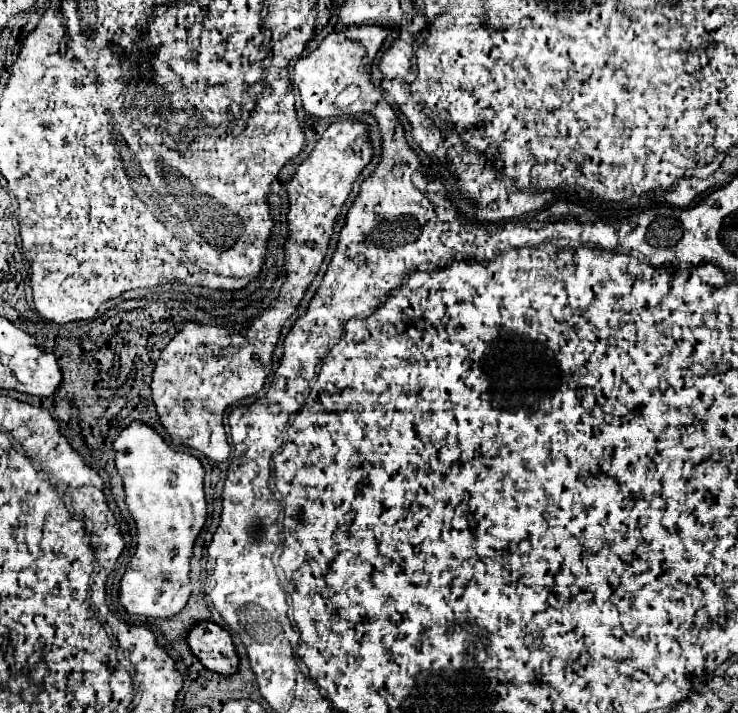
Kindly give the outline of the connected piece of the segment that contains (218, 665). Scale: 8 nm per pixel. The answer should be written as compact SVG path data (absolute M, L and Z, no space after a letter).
M198 621L188 631L188 647L200 663L216 673L230 675L238 669L238 655L230 633L214 621Z

